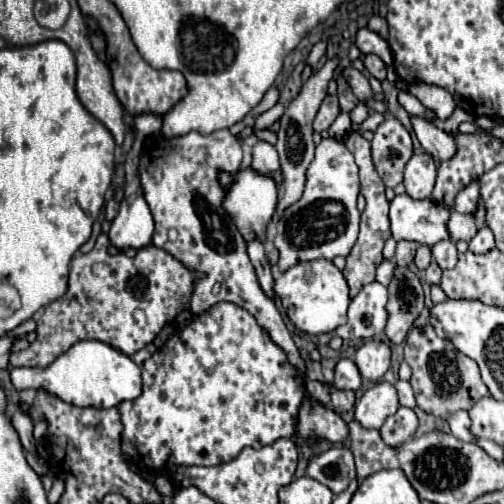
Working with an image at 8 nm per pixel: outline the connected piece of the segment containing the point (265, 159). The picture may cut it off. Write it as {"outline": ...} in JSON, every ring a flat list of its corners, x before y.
{"outline":[[259,141,255,147,253,147,253,155,251,155,251,169,265,175,265,173,271,173,271,171,277,171,279,169,279,157,277,157,277,151,273,145,265,143,265,141]]}

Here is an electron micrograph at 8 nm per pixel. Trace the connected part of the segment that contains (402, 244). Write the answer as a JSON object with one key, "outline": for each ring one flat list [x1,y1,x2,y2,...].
{"outline":[[399,241,393,261,395,261,397,265,413,265,415,249,417,249,417,243,415,243,415,241]]}

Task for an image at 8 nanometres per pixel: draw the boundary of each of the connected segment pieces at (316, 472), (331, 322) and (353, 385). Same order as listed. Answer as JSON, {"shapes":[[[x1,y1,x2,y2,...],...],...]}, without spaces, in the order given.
{"shapes":[[[347,447,329,449,309,461,307,475,327,485,335,495,345,491,351,479,355,479,355,461,353,453]],[[317,259,317,261,293,265,293,269,285,271,279,279,275,279,275,293,281,299,293,325,305,333,311,335,331,333,339,325,347,323,349,285,343,273,333,265,333,261]],[[341,359,335,367,335,381,333,385,337,389,351,389,351,391,357,391,361,387,361,373,355,365,355,361,351,359]]]}

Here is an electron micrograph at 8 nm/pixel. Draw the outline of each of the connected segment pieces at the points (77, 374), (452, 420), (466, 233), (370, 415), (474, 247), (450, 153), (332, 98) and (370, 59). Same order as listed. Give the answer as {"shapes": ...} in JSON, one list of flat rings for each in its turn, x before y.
{"shapes":[[[79,341,67,353,59,355,45,369,17,367,11,369,15,389,43,389,49,395,77,407,117,407,123,401,133,401,141,395,141,369,131,357,101,341]],[[455,411,449,419,447,419,449,427,451,427,451,433,461,439,461,441,473,441,475,437,471,435,469,431,469,415,467,411]],[[479,199,477,211,471,213,471,215,457,213,457,211,451,213,451,219,449,219,451,241,459,241,459,239,469,241,481,227,485,227,485,205,483,205,483,199]],[[379,381,373,387,369,387,355,405,355,419,363,427,379,429,387,417,397,413,397,409,399,409,397,389,387,381]],[[489,227,481,229,471,241,469,241,469,249,473,253,487,253,495,247,495,237,493,237,493,231]],[[411,117,411,121,413,121,413,129,415,129,419,143,423,145,423,149,429,155,433,155,439,161,447,161,447,159,455,157,457,143,449,133,437,129,433,123,419,119,419,117]],[[327,95,321,109,319,109,319,113,317,113,317,117,315,117,313,129,319,131,319,133,323,129,329,129,339,113,341,113,341,107,339,107,339,101,337,101,337,95]],[[367,55,363,63,365,63,367,71,369,71,373,77,377,77,379,81,383,81,383,79,387,77,387,67,385,67,385,63,383,63,377,55]]]}

